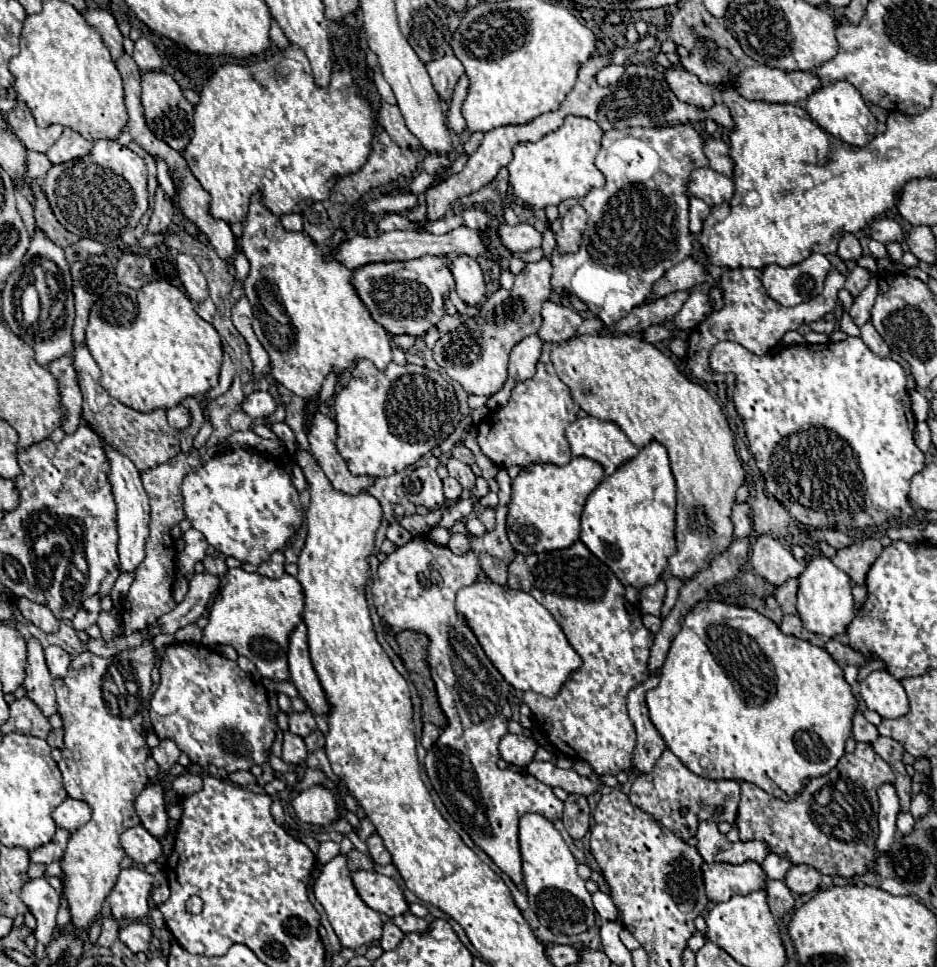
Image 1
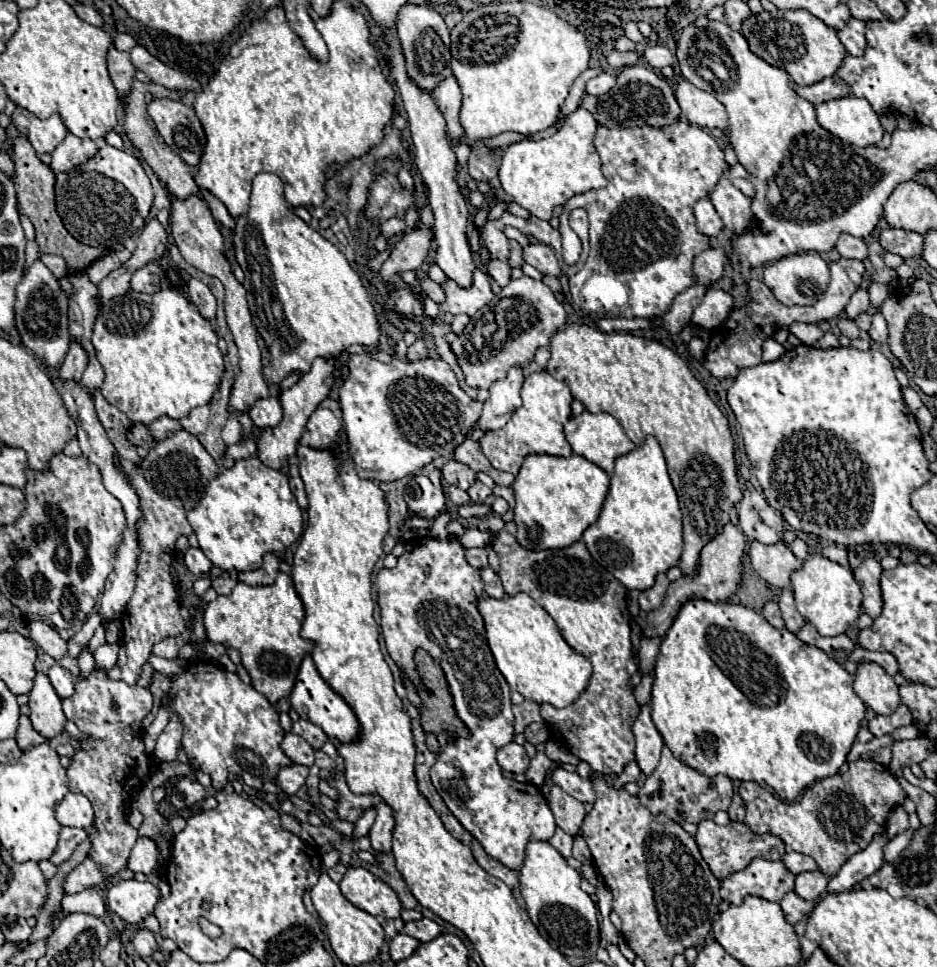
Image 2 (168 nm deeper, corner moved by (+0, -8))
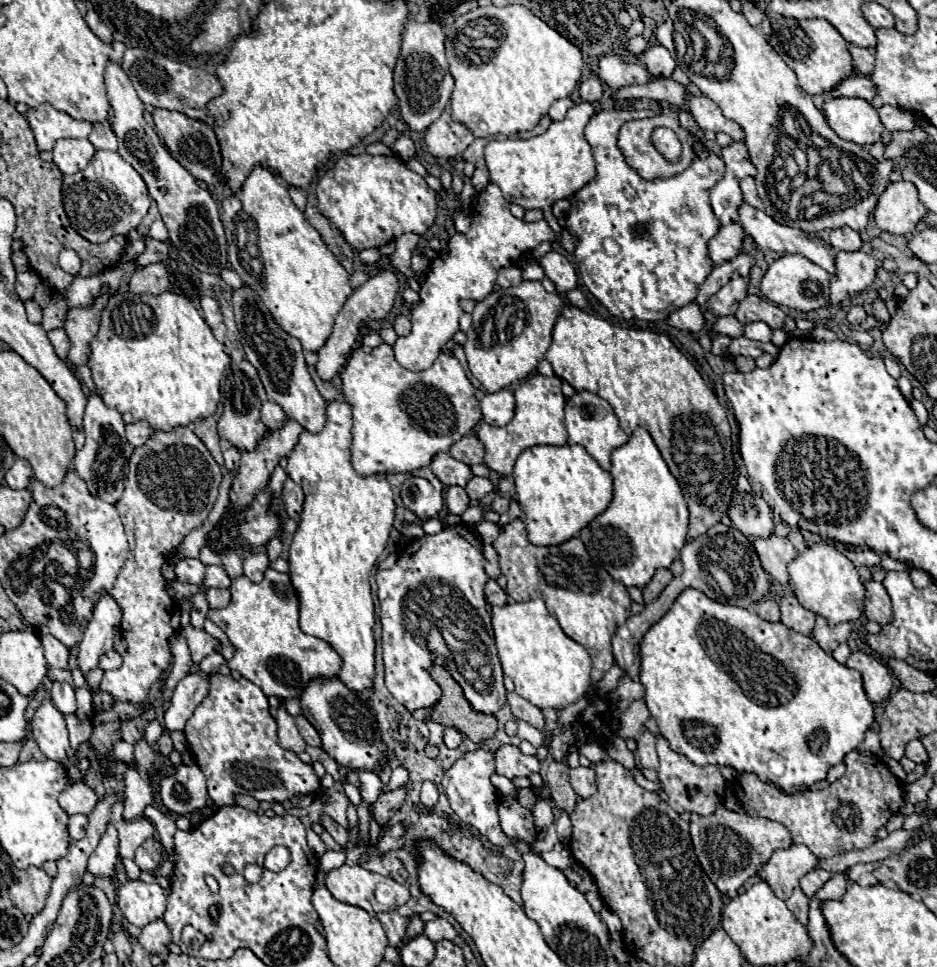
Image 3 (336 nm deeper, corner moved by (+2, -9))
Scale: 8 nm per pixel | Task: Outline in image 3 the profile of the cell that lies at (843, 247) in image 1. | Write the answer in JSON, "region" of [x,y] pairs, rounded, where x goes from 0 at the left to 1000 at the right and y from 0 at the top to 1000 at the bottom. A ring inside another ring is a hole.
{"region":[[[896,235],[886,241],[886,253],[892,260],[918,260],[920,247],[914,239],[909,239],[905,235]]]}

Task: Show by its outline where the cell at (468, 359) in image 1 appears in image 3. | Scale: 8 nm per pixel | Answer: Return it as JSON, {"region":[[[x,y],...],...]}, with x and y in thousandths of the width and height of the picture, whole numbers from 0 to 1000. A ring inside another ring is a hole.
{"region":[[[557,291],[544,299],[546,303],[538,299],[508,313],[504,322],[504,338],[493,357],[504,388],[521,406],[553,396],[572,382],[574,373],[581,371],[587,359],[591,334],[602,320],[602,309],[596,303],[583,303],[576,291]]]}

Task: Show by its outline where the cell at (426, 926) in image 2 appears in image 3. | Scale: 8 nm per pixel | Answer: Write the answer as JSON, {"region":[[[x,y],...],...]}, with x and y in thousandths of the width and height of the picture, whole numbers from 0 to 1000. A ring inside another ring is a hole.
{"region":[[[463,950],[463,952],[457,952],[453,957],[453,967],[459,971],[459,973],[472,973],[472,971],[480,971],[480,973],[487,973],[489,971],[489,965],[487,961],[476,952],[476,950]]]}

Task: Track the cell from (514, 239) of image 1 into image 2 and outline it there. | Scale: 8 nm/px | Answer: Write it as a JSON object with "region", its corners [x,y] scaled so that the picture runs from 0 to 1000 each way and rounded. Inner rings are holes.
{"region":[[[570,250],[559,256],[559,271],[574,277],[578,283],[587,283],[593,287],[598,287],[602,283],[596,269],[593,269],[591,259],[583,252],[576,252],[576,250]]]}

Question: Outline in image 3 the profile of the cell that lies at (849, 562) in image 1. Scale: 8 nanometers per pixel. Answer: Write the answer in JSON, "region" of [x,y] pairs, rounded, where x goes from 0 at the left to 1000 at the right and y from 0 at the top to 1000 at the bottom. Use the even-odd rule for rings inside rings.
{"region":[[[928,599],[922,603],[924,607],[924,624],[922,624],[922,636],[939,646],[946,646],[952,642],[952,624],[941,603]]]}

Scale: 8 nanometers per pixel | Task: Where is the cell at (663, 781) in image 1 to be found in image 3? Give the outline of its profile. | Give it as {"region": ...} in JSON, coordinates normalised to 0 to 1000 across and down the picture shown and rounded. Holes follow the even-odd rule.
{"region":[[[702,760],[700,775],[702,775],[702,783],[704,783],[702,808],[709,816],[709,820],[713,822],[713,832],[721,841],[734,839],[734,841],[745,841],[749,845],[760,843],[766,837],[766,832],[771,830],[771,824],[773,824],[773,804],[771,804],[768,795],[762,793],[762,791],[753,791],[753,793],[739,791],[730,781],[717,777],[707,760]]]}

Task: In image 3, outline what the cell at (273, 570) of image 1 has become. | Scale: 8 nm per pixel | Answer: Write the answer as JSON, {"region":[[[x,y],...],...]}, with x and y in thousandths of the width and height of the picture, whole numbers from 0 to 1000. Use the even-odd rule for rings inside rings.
{"region":[[[267,572],[260,576],[260,595],[269,603],[277,603],[282,599],[282,590],[288,586],[288,578],[284,572]]]}

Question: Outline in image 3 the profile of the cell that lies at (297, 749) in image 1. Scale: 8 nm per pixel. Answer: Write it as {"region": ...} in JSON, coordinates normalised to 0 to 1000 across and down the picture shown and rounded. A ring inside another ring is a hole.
{"region":[[[297,735],[295,748],[297,748],[297,764],[301,775],[314,777],[314,779],[327,777],[327,768],[314,750],[314,741],[309,741],[305,735]]]}

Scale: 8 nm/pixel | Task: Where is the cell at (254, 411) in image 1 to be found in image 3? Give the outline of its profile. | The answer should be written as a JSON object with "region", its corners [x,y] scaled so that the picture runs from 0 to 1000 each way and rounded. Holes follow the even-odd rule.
{"region":[[[284,415],[284,417],[280,417],[277,433],[280,433],[280,437],[282,437],[286,444],[297,444],[299,440],[303,440],[305,427],[299,423],[299,419],[295,419],[295,417],[290,417],[290,415]]]}

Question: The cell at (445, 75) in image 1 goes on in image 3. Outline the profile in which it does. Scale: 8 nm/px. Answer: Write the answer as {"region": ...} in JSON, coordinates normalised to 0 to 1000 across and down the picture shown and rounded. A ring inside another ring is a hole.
{"region":[[[476,111],[474,117],[457,131],[453,144],[461,160],[482,164],[497,156],[497,152],[506,146],[506,140],[495,129],[485,127],[480,113]]]}

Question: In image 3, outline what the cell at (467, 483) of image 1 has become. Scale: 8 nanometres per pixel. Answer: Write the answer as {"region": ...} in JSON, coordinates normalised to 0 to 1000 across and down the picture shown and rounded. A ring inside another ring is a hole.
{"region":[[[467,468],[461,475],[459,483],[461,483],[463,491],[470,495],[470,499],[474,499],[476,504],[480,504],[480,502],[497,504],[497,499],[506,493],[504,485],[493,477],[487,477],[480,468]]]}

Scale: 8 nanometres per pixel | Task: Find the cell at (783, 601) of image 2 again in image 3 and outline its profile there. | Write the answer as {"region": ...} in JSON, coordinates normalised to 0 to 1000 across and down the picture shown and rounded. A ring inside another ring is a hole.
{"region":[[[839,613],[832,619],[832,632],[835,632],[835,644],[856,657],[867,657],[867,646],[871,636],[862,634],[862,630],[858,630],[850,617],[845,613]]]}

